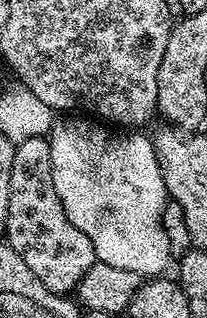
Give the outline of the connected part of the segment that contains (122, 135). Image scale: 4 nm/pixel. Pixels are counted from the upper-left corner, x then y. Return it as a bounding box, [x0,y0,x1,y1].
[49,116,173,276]

